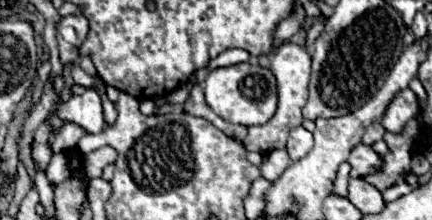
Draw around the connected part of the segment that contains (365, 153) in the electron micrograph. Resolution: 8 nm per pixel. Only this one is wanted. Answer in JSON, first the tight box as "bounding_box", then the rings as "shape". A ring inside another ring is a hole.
{"bounding_box":[348,145,380,177],"shape":[[[356,145],[348,157],[348,163],[352,165],[352,177],[358,175],[368,175],[368,173],[378,173],[380,171],[380,155],[368,147],[368,145]]]}

